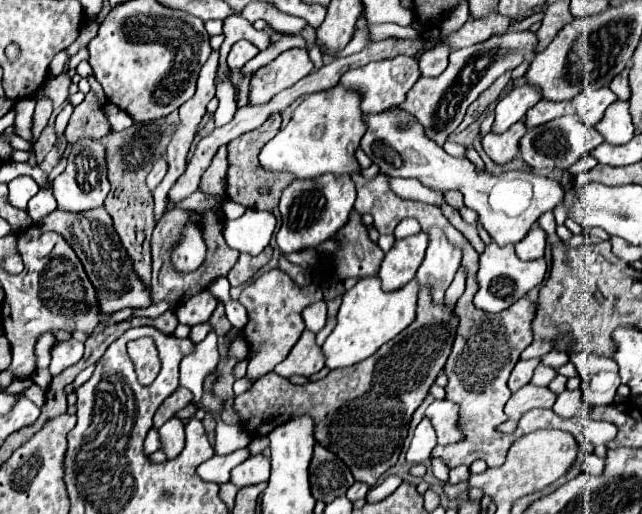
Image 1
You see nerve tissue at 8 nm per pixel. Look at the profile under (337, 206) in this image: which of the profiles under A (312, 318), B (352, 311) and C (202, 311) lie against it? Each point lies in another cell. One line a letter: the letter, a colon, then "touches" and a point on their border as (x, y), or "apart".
A: apart
B: apart
C: apart

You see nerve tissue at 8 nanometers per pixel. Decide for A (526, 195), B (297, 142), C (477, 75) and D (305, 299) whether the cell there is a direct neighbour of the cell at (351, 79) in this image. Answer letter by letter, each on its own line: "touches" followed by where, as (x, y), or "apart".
A: touches (382, 111)
B: touches (356, 92)
C: touches (409, 90)
D: apart

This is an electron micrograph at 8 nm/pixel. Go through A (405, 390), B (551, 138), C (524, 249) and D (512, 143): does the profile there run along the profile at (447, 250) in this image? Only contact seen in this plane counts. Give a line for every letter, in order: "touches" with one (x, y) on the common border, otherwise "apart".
A: touches (430, 295)
B: apart
C: apart
D: apart

